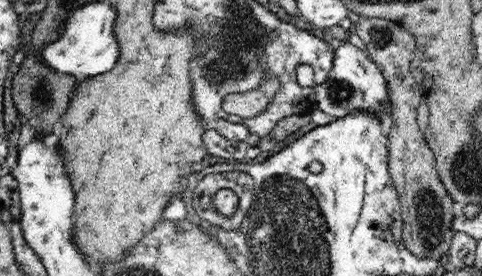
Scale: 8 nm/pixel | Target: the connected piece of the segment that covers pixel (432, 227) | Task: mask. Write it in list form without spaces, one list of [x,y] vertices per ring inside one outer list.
[[[359,16],[354,19],[353,31],[366,45],[365,51],[382,70],[392,103],[393,118],[388,120],[389,174],[399,195],[402,212],[402,242],[420,258],[444,260],[456,236],[451,229],[454,200],[442,184],[434,153],[426,145],[425,136],[417,122],[417,108],[423,102],[421,86],[410,70],[415,35],[400,24],[385,18]]]

